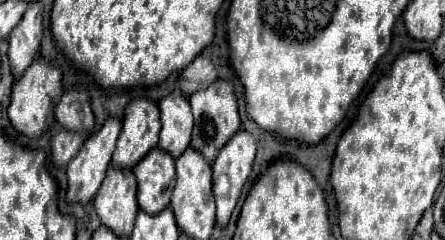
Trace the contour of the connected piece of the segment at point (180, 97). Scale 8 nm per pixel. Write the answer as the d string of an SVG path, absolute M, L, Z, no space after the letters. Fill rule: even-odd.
M174 89L158 103L158 109L162 121L158 147L168 151L172 157L178 157L190 145L194 125L190 103L180 89Z

